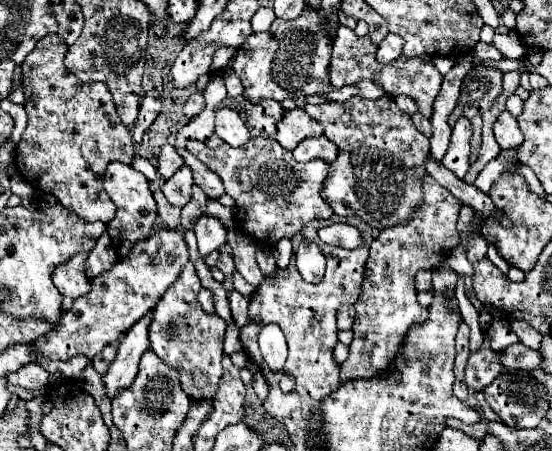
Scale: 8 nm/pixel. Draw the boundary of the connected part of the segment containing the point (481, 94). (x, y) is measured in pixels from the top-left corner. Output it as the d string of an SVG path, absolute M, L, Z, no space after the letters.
M475 65L461 83L461 95L449 117L449 125L453 127L459 117L467 117L471 121L471 163L477 161L481 149L481 115L493 105L493 101L501 93L501 83L503 73L495 67L483 65Z

